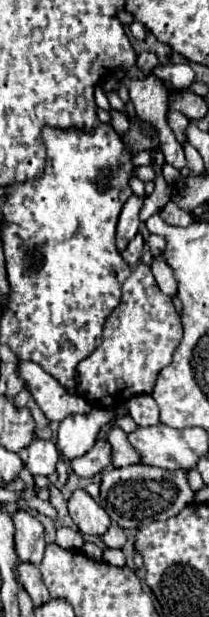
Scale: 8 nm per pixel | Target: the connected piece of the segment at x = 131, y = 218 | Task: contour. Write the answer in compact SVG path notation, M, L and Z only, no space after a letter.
M149 181L145 184L145 197L137 198L135 194L125 202L123 210L121 210L121 216L119 216L119 222L117 222L117 250L123 252L125 246L129 244L129 240L137 234L137 228L141 224L139 220L139 210L143 206L143 202L155 187L154 181Z

